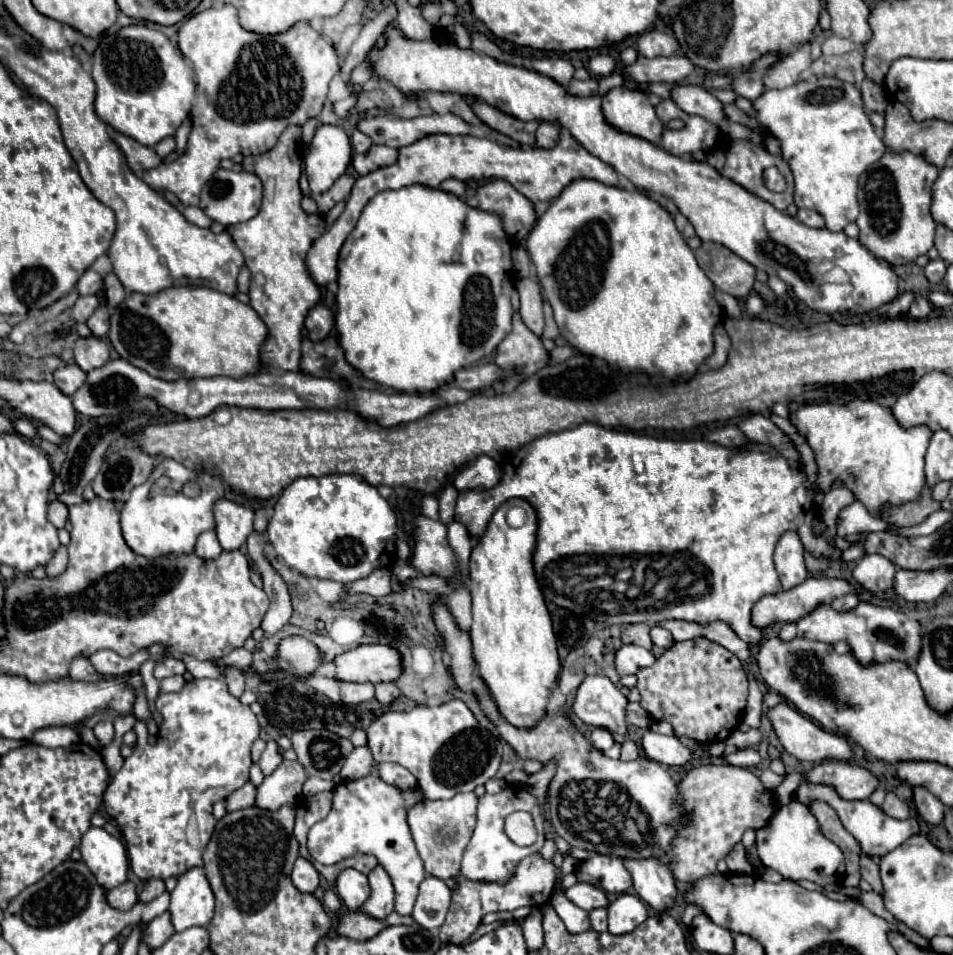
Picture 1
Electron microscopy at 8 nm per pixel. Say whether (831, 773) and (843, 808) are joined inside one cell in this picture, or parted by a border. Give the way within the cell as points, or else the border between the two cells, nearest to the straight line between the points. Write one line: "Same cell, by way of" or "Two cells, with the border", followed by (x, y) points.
Two cells, with the border (803, 781), (808, 780), (814, 783), (831, 784), (837, 791), (837, 794), (845, 800), (869, 799)

